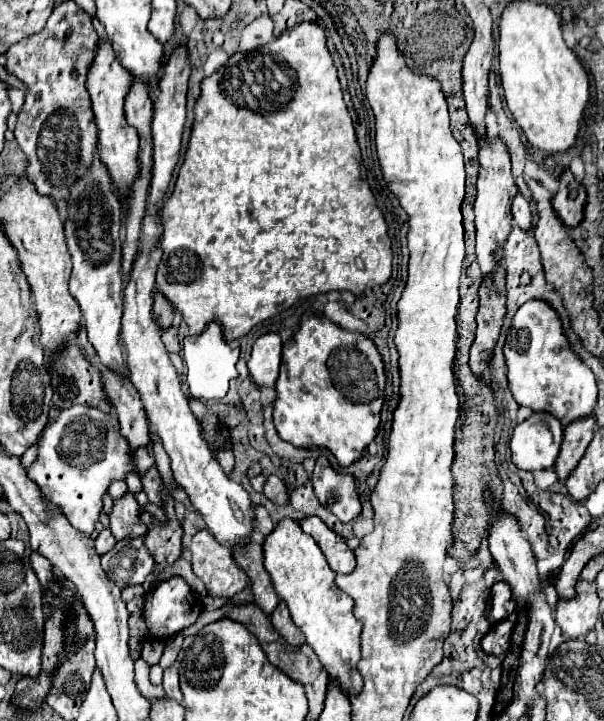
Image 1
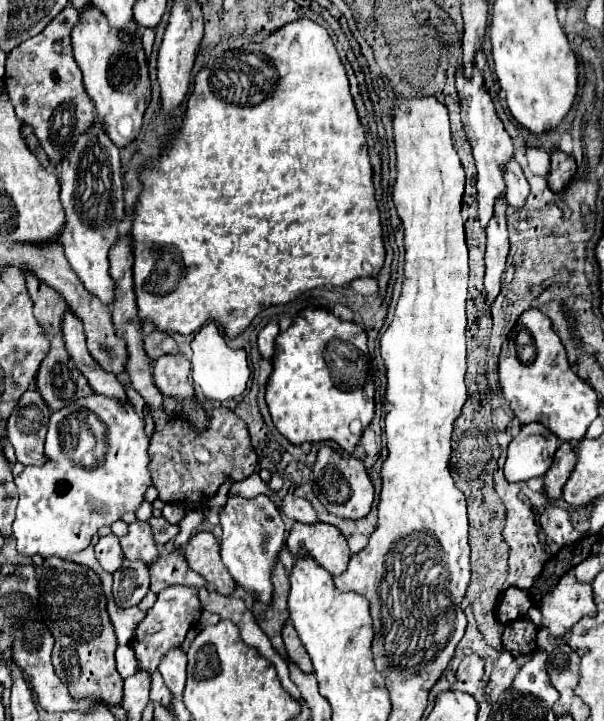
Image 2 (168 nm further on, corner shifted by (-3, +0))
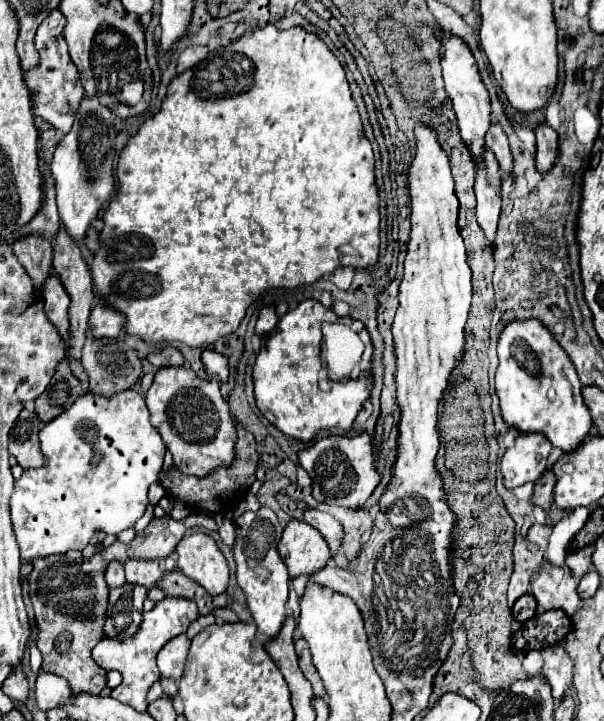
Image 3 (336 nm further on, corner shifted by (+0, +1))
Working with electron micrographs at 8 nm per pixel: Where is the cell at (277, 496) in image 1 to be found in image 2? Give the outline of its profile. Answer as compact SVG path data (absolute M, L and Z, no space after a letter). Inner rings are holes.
M287 495L283 499L283 505L281 505L283 513L287 517L291 517L293 521L299 521L299 523L307 523L307 525L313 525L313 523L319 523L319 517L315 513L315 509L311 507L311 503L307 503L307 499L301 499L297 495Z

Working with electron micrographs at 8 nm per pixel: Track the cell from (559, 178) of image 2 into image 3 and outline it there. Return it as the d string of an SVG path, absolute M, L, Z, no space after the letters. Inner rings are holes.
M542 124L536 128L536 168L538 172L548 172L558 158L558 134L548 126Z

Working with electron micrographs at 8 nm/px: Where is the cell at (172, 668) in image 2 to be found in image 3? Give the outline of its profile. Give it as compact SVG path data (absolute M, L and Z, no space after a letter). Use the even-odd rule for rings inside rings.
M180 634L176 638L172 638L160 652L156 658L158 670L162 674L162 678L172 678L178 680L184 672L184 662L188 656L188 648L190 648L190 640L186 638L186 634Z

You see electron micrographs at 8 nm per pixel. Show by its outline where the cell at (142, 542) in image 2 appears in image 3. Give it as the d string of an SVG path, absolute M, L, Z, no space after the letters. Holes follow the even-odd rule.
M130 558L126 564L126 580L134 584L142 584L148 590L152 588L152 582L162 578L162 566L160 560L140 560L140 558Z

